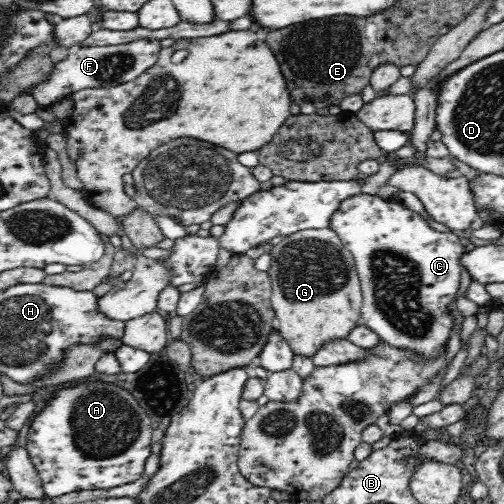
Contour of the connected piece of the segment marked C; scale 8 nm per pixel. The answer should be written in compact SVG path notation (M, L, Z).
M364 193L354 194L354 196L340 201L336 210L331 214L329 227L341 238L343 245L351 252L355 260L355 269L359 278L363 300L360 322L374 330L379 338L386 341L388 345L396 346L399 349L414 349L416 353L420 353L424 355L424 357L428 357L428 359L439 355L439 352L446 346L448 334L450 334L450 326L452 324L452 319L450 319L449 315L450 311L446 309L446 306L455 300L455 297L458 295L458 288L460 288L460 284L462 284L460 272L462 272L462 256L465 254L466 248L462 245L462 242L460 242L460 238L452 232L439 232L430 227L428 221L424 220L424 217L421 217L414 210L406 207L398 199L385 200L382 196Z

